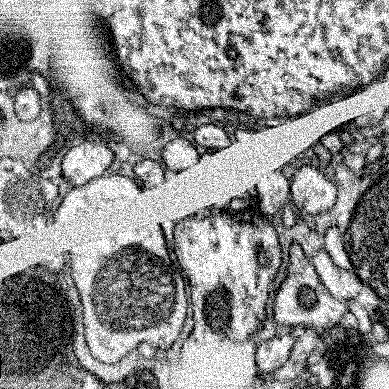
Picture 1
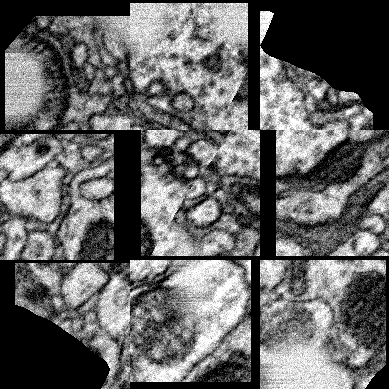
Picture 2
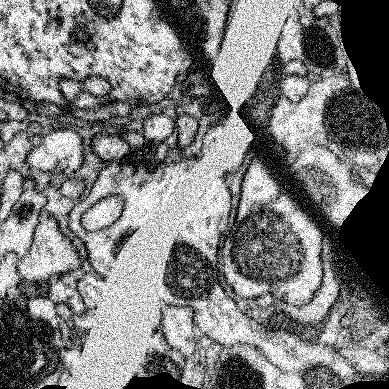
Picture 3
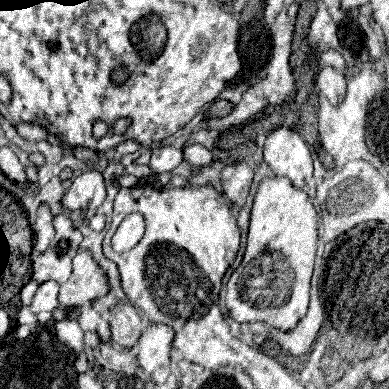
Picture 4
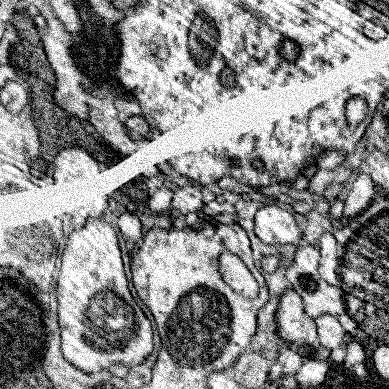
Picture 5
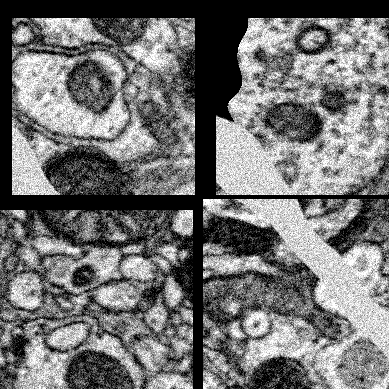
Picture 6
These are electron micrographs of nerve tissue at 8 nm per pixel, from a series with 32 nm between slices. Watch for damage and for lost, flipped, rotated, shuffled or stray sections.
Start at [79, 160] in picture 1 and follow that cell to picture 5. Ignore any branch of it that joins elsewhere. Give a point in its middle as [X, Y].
[77, 173]

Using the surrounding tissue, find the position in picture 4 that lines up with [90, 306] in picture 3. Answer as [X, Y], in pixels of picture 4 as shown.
[118, 342]

